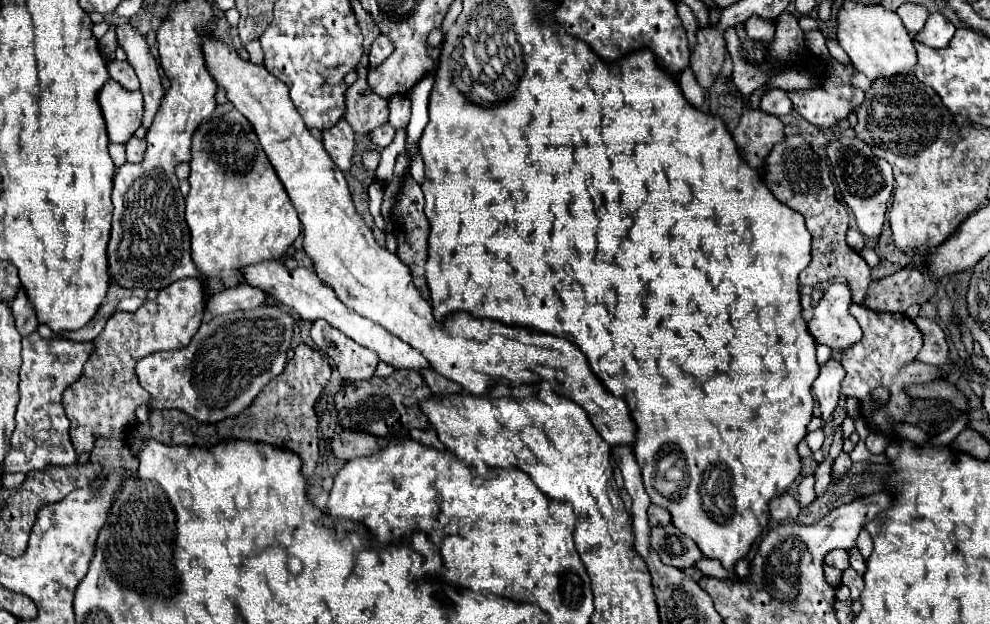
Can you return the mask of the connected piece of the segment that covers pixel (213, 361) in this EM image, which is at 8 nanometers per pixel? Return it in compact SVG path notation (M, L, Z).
M262 306L256 310L232 312L224 316L214 316L212 320L204 322L196 336L192 338L190 346L176 350L176 352L154 352L142 358L136 364L136 374L144 390L150 392L148 408L162 410L162 408L178 408L178 410L196 410L200 422L218 422L224 418L232 418L238 412L246 410L260 394L260 390L276 378L286 366L286 354L292 344L296 318L278 306Z

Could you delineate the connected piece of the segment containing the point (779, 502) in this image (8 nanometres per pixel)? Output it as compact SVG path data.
M784 492L780 496L776 496L772 502L770 502L770 516L776 520L776 522L786 522L786 520L792 520L800 514L800 506L798 502L792 498L792 494Z

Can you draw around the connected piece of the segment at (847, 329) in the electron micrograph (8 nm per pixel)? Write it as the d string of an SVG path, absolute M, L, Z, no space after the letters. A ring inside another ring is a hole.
M832 284L822 300L814 308L814 318L808 322L808 332L814 336L818 344L830 346L834 352L838 350L848 350L852 344L856 344L862 338L862 330L856 324L856 320L848 314L848 306L852 304L850 298L850 288L846 284Z

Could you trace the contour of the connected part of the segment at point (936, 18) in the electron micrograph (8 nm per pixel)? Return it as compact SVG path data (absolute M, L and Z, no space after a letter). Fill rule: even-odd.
M936 12L936 14L928 16L928 22L926 22L924 30L920 34L916 34L916 38L918 38L918 42L922 42L926 46L944 48L952 40L954 32L956 32L954 24L946 16L942 16L942 14Z

